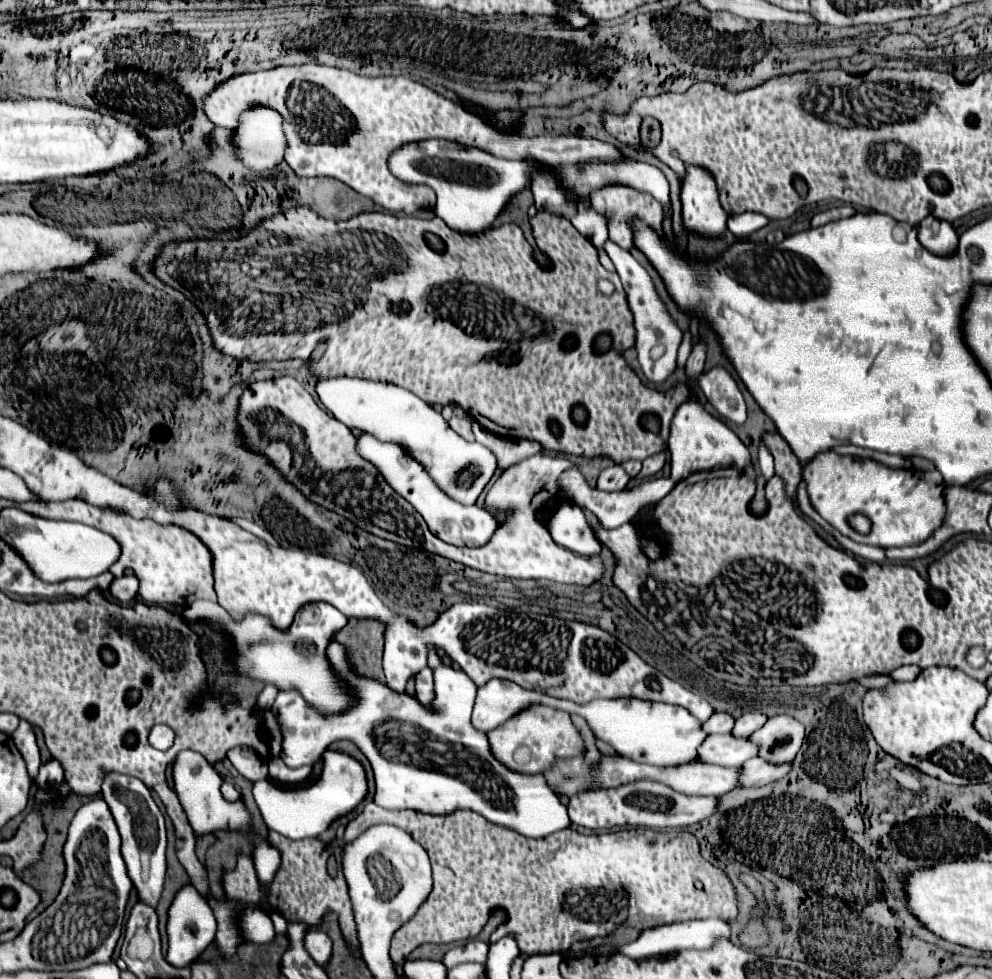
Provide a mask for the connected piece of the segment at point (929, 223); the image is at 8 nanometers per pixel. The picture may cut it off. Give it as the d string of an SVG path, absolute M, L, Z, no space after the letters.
M933 216L925 218L917 226L917 232L919 232L921 246L925 246L925 250L929 250L933 254L947 256L947 254L955 252L955 246L959 244L959 236L955 234L953 226L949 222L935 220Z

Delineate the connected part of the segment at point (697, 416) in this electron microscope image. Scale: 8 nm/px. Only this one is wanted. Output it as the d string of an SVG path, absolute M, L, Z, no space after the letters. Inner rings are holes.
M689 386L691 396L687 402L683 402L673 420L669 430L669 454L673 460L673 478L679 482L681 478L691 476L693 472L701 470L715 470L715 468L739 468L743 470L749 464L749 450L745 444L733 434L733 430L727 428L725 422L715 418L705 410L695 390Z

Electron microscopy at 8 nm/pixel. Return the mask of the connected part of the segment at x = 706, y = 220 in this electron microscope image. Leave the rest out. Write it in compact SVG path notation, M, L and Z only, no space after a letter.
M687 166L681 186L683 222L689 232L719 236L727 228L727 212L719 204L719 194L711 174L697 166Z

